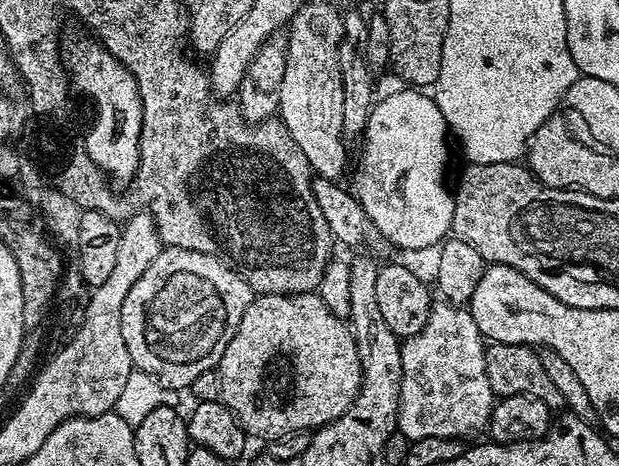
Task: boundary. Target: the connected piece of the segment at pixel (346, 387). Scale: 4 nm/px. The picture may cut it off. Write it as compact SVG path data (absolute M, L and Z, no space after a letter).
M317 292L254 296L216 369L222 389L220 401L238 417L251 439L273 440L327 426L348 412L362 387L362 357L353 329L334 315Z

